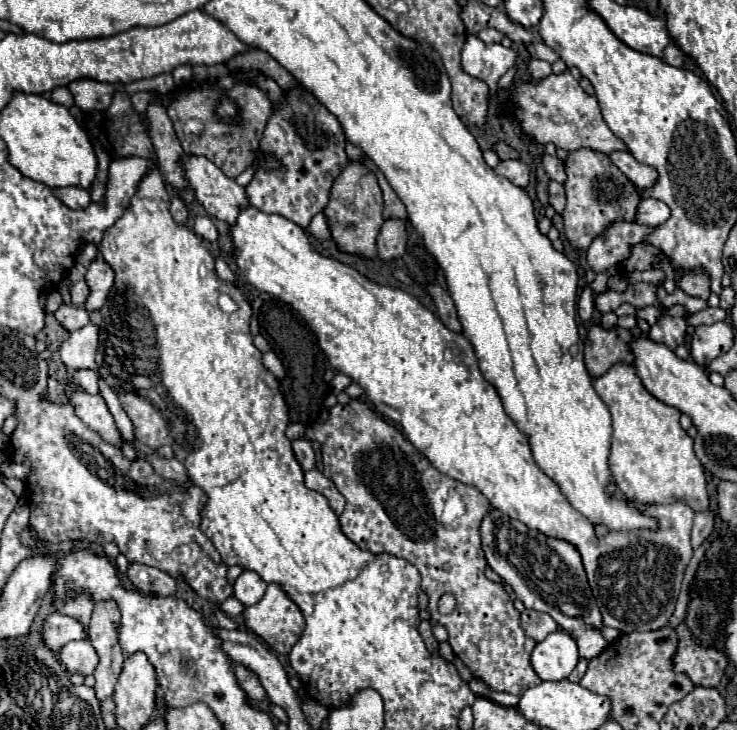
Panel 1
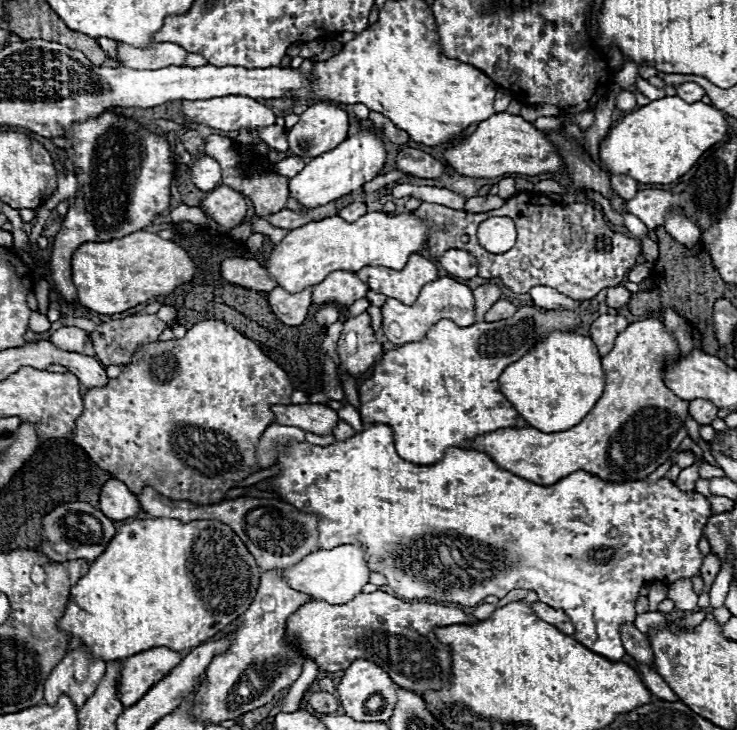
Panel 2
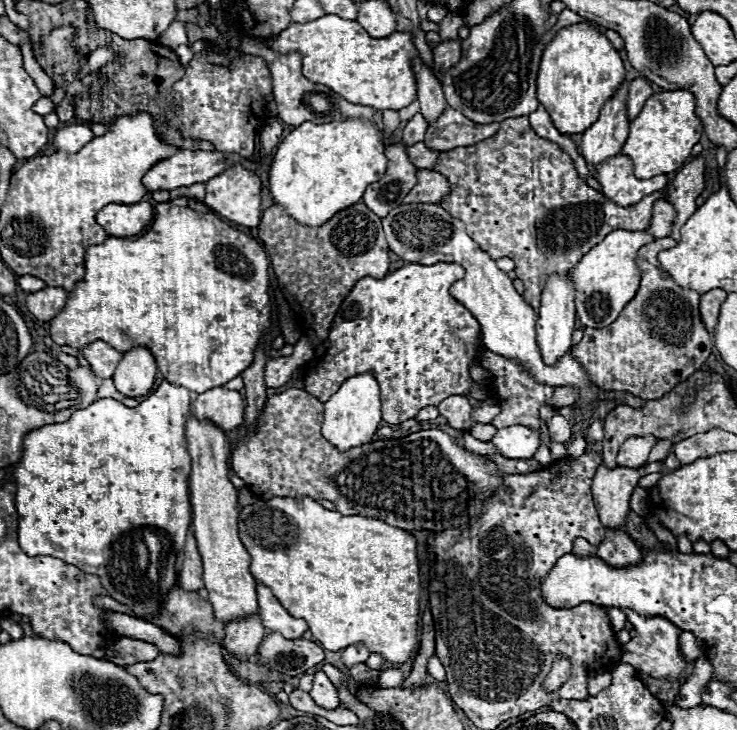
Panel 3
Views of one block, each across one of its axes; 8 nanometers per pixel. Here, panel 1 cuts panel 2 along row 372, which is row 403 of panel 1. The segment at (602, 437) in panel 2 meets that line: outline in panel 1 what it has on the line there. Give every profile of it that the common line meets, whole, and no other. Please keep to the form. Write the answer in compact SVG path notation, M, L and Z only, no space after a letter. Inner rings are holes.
M618 362L600 378L592 378L592 386L598 396L604 400L612 414L612 450L610 450L610 470L620 492L638 504L670 504L670 502L686 502L694 512L708 510L708 492L706 492L706 476L704 468L698 462L692 438L680 428L680 412L664 402L656 400L638 378L632 364Z

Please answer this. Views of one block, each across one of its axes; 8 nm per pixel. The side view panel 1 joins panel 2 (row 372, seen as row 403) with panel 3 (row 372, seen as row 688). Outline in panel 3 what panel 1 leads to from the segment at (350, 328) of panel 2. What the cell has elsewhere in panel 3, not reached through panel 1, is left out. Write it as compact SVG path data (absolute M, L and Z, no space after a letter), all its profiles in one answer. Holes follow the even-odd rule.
M484 350L482 358L480 358L480 366L490 370L494 374L494 394L498 396L498 406L502 408L502 412L492 420L492 424L500 430L500 428L508 428L514 424L522 424L522 426L532 426L536 430L540 430L540 420L538 420L538 410L542 404L550 404L550 398L554 394L552 386L544 386L532 380L532 376L524 370L522 364L518 364L516 360L510 358L502 358L496 354L490 354L488 350Z

